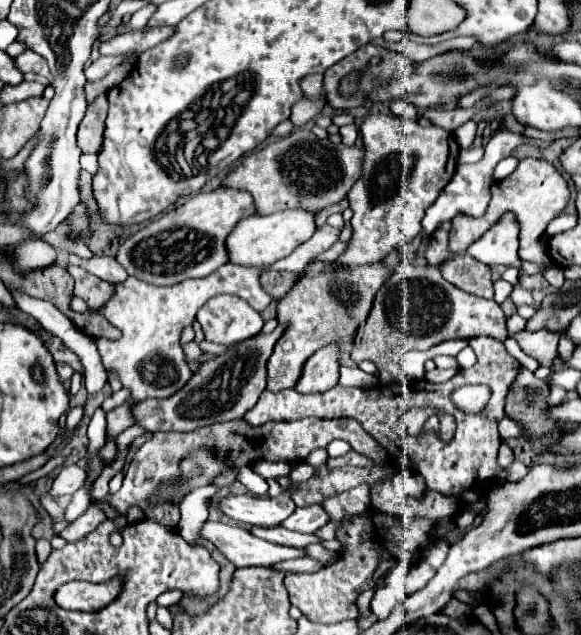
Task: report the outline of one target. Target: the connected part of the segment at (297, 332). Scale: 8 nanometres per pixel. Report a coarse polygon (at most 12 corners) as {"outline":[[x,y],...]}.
{"outline":[[389,259],[309,263],[277,301],[267,389],[321,347],[351,351]]}

